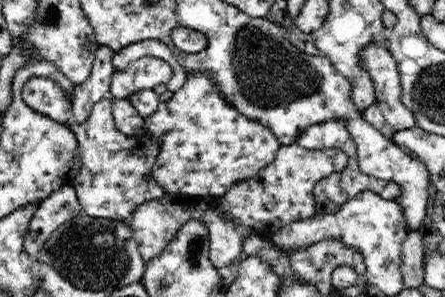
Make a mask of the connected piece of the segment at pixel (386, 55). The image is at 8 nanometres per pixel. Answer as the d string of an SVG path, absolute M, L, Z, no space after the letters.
M372 42L359 53L359 61L371 75L377 91L377 105L382 109L386 122L395 131L415 127L415 116L402 104L400 76L388 47Z

